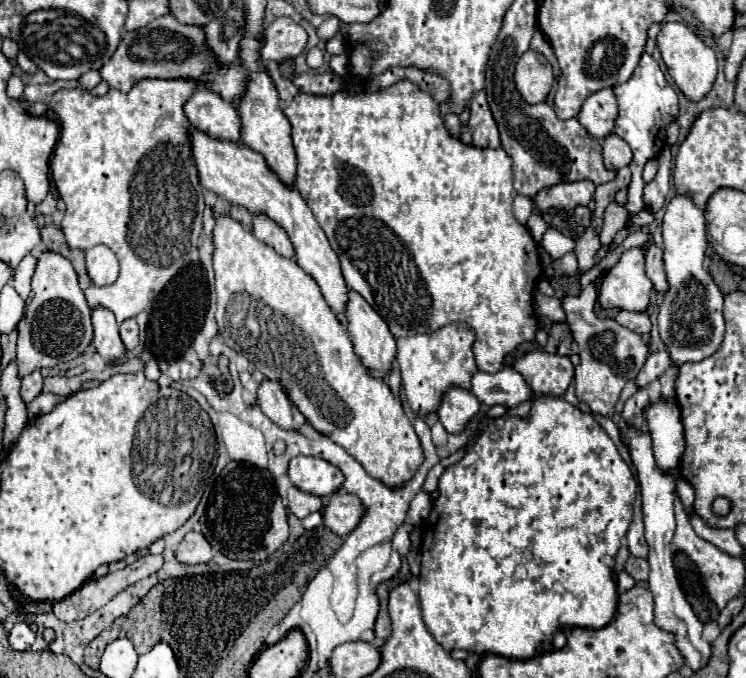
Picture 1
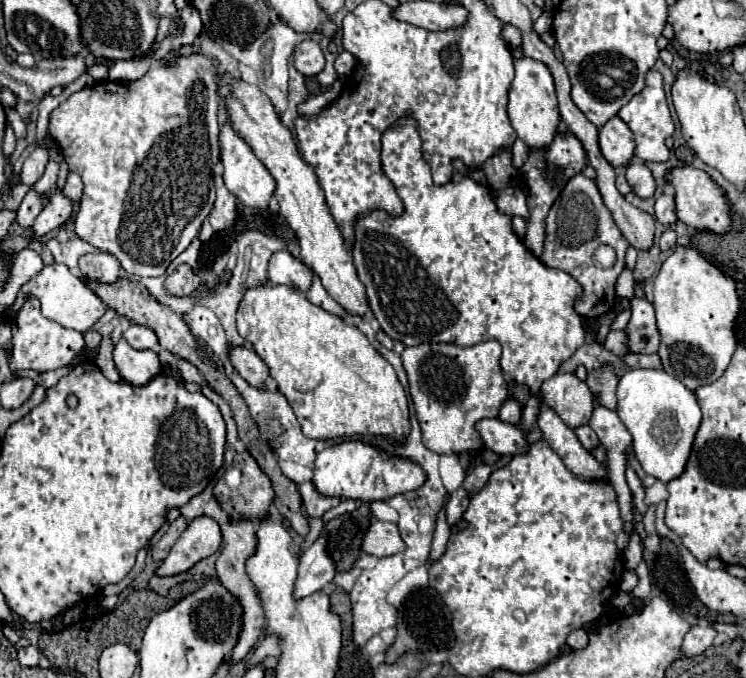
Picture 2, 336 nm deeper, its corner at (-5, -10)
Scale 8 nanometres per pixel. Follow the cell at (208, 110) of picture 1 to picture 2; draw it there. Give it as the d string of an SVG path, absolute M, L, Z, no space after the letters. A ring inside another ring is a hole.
M225 124L221 128L219 134L219 144L221 144L221 160L225 166L225 186L229 188L229 192L233 192L243 206L247 208L257 208L257 210L267 210L267 204L275 192L275 180L269 174L269 170L265 168L265 164L261 164L261 160L257 160L257 156L253 156L253 150L249 148L249 144L237 136L237 132L233 132L231 124Z

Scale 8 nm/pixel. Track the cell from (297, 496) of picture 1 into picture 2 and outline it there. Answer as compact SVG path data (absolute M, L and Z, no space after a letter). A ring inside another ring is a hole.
M311 480L299 484L299 492L301 492L301 498L303 498L303 508L305 508L307 514L313 516L313 518L321 518L327 510L331 510L333 506L337 506L337 504L341 502L339 498L319 494Z

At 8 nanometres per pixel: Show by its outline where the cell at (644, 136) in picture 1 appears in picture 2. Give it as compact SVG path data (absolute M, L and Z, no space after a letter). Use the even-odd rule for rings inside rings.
M649 70L645 74L645 88L635 94L629 104L625 104L619 110L619 118L631 128L631 132L635 134L635 156L641 160L651 160L651 162L665 162L669 158L669 148L665 146L665 138L673 134L675 126L667 108L667 100L665 100L665 92L663 92L663 78L657 70Z

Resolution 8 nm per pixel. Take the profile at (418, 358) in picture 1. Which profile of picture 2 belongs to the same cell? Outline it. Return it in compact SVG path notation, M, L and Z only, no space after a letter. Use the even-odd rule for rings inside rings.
M497 340L481 342L469 348L457 344L419 344L407 346L401 354L403 368L409 378L409 394L413 398L415 416L423 432L423 444L437 454L473 454L483 448L483 440L475 430L475 424L483 418L497 418L503 402L509 398L507 382L499 366L501 344Z

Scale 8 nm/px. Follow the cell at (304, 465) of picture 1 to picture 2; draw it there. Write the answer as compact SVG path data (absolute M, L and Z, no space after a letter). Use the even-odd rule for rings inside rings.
M345 440L341 444L325 448L317 456L313 484L325 496L375 502L421 488L421 484L425 484L425 470L417 462L401 456L391 456L377 446L365 444L361 440Z

